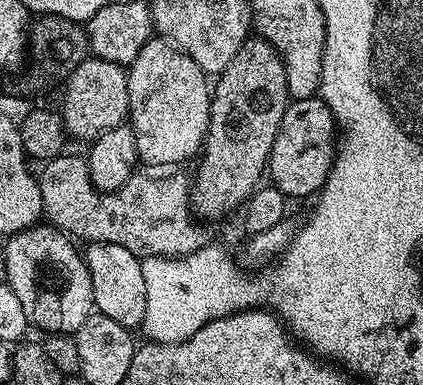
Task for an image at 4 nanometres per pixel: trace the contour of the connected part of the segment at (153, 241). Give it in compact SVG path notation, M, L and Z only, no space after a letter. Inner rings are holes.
M68 156L47 162L38 173L38 182L43 216L69 238L81 237L84 243L114 243L141 259L189 257L209 244L205 226L190 208L189 178L180 171L173 172L176 174L169 181L137 172L121 189L103 194L90 179L87 160L83 156Z

